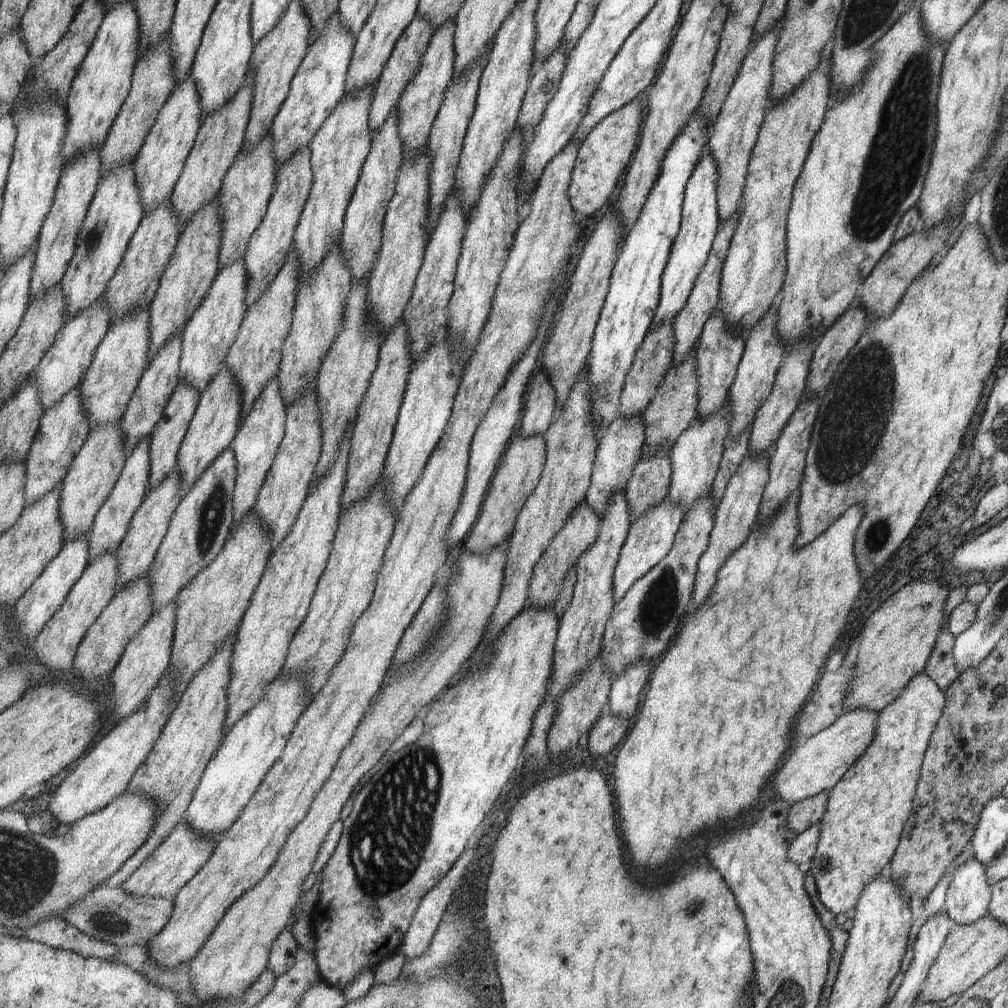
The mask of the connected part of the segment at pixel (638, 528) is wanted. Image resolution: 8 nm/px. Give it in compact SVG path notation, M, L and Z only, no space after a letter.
M669 495L661 505L653 507L632 524L613 577L615 606L623 600L623 597L637 581L640 581L648 572L652 571L652 568L655 568L664 558L667 558L676 543L676 536L684 522L685 514L687 513L684 509L677 505L675 501L671 501Z

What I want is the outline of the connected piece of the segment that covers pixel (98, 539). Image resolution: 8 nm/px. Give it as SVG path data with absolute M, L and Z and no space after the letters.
M150 438L143 439L130 454L116 487L96 516L96 522L92 526L88 538L89 544L91 544L90 563L105 553L115 553L120 549L123 539L128 535L133 517L144 503L148 494L148 484L152 472L152 440Z

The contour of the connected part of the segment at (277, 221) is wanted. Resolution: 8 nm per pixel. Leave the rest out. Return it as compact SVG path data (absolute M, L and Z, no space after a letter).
M310 146L302 148L279 169L280 174L277 176L274 193L268 204L268 214L265 215L261 226L252 234L248 251L244 256L248 270L248 295L245 299L247 310L269 290L271 283L285 266L287 256L293 248L296 228L314 185L311 154Z

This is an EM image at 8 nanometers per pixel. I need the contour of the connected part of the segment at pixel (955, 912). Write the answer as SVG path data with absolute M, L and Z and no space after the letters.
M977 859L966 863L956 861L953 876L945 891L943 912L948 916L952 925L970 925L985 917L990 901L990 886L986 881L983 866Z

